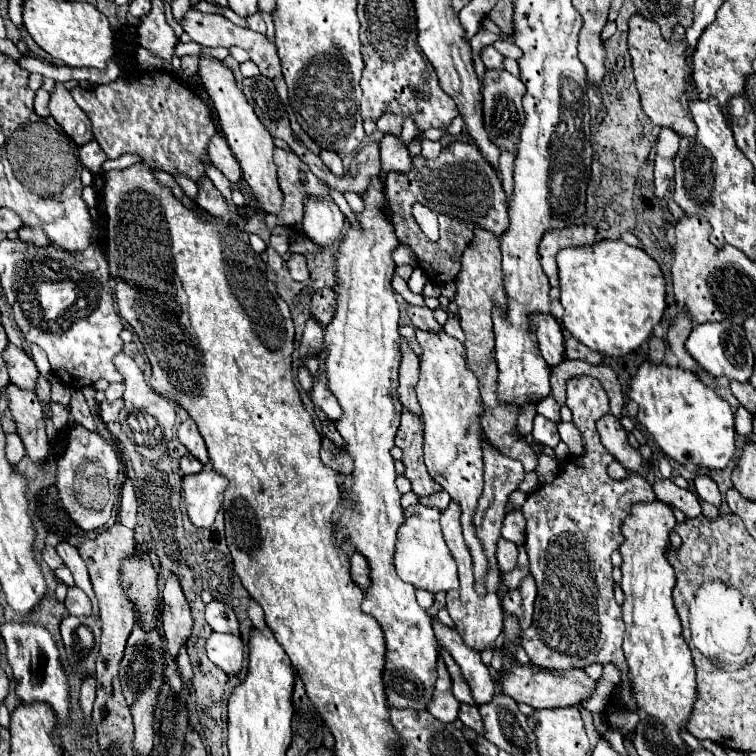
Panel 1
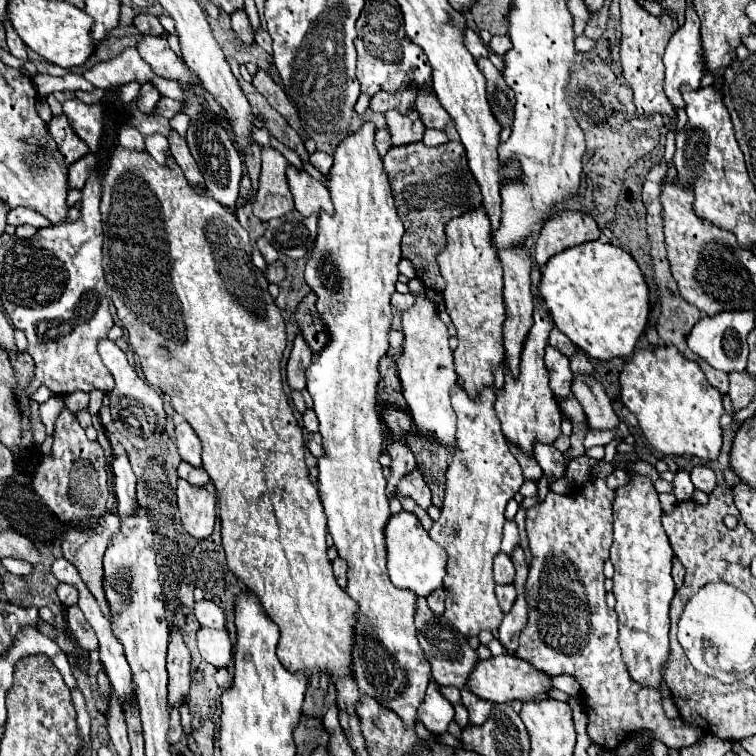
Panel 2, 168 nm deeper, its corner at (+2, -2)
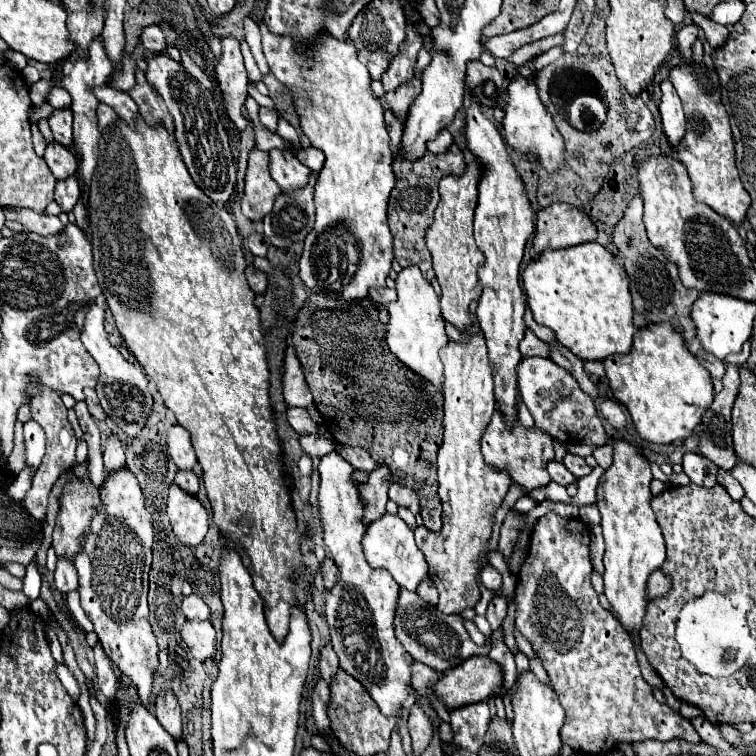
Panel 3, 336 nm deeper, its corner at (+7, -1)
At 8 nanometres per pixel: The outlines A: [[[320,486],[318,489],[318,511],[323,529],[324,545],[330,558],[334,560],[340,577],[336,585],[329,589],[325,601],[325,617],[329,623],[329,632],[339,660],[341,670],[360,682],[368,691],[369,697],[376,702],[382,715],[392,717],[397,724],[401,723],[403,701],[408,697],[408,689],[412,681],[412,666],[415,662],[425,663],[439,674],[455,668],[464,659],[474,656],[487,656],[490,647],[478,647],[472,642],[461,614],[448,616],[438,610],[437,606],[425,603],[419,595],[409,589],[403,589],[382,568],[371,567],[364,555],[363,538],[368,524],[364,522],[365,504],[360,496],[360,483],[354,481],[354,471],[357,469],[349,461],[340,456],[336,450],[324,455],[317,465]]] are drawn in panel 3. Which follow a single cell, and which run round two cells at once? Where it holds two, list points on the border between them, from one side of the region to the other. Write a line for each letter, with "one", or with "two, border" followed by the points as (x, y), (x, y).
A: two, border (401, 588), (395, 606), (393, 626), (395, 636), (403, 649), (415, 661)

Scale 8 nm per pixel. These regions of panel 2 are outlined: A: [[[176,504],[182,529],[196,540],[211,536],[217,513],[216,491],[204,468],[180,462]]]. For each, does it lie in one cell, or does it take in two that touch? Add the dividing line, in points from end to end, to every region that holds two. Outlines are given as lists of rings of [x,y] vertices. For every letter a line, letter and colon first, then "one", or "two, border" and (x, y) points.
A: two, border (178, 479), (182, 478), (198, 486), (210, 484)

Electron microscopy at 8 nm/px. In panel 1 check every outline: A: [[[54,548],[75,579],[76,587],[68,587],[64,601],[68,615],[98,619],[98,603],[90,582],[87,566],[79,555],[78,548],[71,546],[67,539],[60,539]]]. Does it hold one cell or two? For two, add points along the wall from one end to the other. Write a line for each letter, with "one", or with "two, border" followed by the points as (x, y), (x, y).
A: two, border (76, 587), (78, 586), (89, 598), (91, 612), (94, 616)

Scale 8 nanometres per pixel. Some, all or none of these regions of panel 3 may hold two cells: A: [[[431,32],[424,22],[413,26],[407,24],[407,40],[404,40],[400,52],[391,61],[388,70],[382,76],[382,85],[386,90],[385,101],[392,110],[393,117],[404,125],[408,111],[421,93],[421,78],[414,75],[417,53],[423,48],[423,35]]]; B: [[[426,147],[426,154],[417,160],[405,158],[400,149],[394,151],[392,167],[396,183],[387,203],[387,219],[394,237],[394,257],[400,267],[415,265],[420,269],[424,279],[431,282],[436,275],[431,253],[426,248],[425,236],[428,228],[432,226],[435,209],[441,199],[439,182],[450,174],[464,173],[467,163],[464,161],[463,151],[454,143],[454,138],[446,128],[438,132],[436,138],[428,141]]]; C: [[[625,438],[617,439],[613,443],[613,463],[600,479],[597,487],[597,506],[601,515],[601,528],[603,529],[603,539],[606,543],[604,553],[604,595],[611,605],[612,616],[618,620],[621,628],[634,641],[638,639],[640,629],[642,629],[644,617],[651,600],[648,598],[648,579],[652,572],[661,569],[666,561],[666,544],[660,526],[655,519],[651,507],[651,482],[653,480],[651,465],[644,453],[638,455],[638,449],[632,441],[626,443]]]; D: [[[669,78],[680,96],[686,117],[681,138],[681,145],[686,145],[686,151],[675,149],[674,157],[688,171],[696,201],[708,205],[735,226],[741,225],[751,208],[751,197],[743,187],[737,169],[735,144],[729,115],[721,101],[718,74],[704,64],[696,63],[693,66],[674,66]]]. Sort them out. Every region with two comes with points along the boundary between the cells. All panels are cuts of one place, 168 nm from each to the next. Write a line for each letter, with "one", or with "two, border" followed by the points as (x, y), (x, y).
A: two, border (414, 75), (404, 84), (387, 92)
B: two, border (454, 143), (443, 152), (437, 153), (427, 150)
C: one
D: one

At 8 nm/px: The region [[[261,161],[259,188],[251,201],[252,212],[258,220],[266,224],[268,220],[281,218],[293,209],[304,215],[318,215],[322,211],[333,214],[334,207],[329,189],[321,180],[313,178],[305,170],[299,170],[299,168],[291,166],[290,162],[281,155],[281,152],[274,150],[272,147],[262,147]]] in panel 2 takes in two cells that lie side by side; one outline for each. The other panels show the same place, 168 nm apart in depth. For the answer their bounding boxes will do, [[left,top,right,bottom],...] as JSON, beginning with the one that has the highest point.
[[251,147,294,224],[286,165,334,215]]

